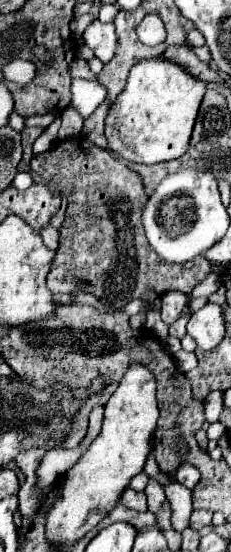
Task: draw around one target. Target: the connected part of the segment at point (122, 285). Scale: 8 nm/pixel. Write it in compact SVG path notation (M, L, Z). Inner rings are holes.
M81 136L75 140L63 140L63 144L59 144L59 150L49 150L33 158L31 170L39 174L45 182L55 182L57 188L67 196L67 202L69 202L67 216L59 232L61 250L57 250L53 268L47 276L47 288L51 292L55 294L75 294L75 292L93 294L101 302L109 302L109 306L115 306L119 310L133 298L157 300L163 292L169 292L169 290L181 290L185 294L191 294L191 290L201 280L205 280L207 274L211 272L211 264L205 262L203 256L197 256L197 260L185 262L181 266L169 264L157 256L157 252L147 244L143 224L141 224L141 212L147 202L147 194L143 190L141 176L129 170L125 164L121 164L109 150L93 146L93 142L85 142L85 138ZM81 282L87 284L89 290L79 288Z

